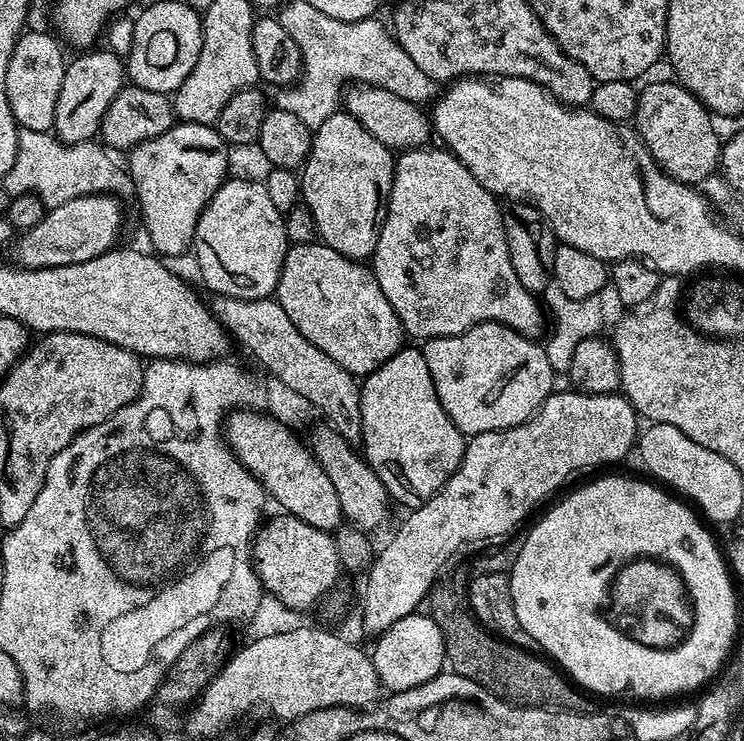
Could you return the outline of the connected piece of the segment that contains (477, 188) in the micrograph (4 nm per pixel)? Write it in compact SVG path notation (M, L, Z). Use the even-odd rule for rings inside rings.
M425 146L423 148L410 148L401 151L395 157L392 169L392 189L388 195L388 202L384 209L384 221L378 234L378 242L370 257L370 267L373 274L378 278L378 286L382 286L382 294L386 294L386 302L394 306L394 314L398 314L400 325L409 337L412 336L416 342L433 340L439 336L457 336L466 330L470 330L479 324L504 324L510 330L529 338L540 338L546 332L546 312L541 301L522 282L518 282L518 274L514 274L514 266L510 266L510 250L506 246L506 230L502 222L502 204L497 197L492 195L474 174L453 152L445 150L443 147Z

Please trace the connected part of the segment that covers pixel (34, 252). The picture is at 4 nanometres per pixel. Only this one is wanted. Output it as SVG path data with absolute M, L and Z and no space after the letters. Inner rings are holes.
M83 196L70 198L70 202L62 202L62 206L54 206L45 211L42 222L38 226L23 229L15 237L11 245L11 259L22 268L53 268L54 266L70 266L90 262L90 258L98 258L117 247L120 227L124 224L124 212L120 209L121 201L115 196Z

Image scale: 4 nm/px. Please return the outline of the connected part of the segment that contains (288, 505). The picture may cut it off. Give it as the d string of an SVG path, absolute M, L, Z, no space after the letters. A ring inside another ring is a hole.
M233 410L227 413L222 425L228 447L246 466L246 470L264 488L265 493L283 507L287 515L297 516L302 522L323 532L334 533L344 520L338 493L326 478L326 470L318 466L311 447L292 433L293 429L275 415L259 411Z

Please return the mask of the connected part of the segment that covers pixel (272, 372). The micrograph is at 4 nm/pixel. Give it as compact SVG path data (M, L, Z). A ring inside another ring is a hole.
M213 295L210 311L227 332L244 348L252 351L252 356L261 364L267 375L276 377L294 390L301 401L309 400L312 404L320 404L324 411L323 419L331 424L342 438L356 446L361 443L362 406L360 405L360 384L357 377L352 376L334 358L326 358L314 342L306 342L298 326L290 322L286 310L274 298L263 300L243 300L229 296Z

